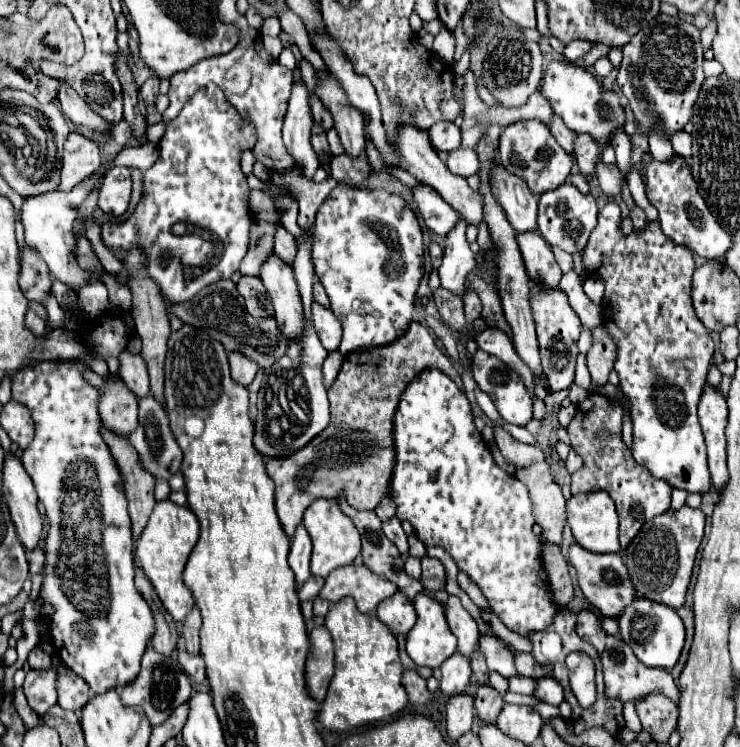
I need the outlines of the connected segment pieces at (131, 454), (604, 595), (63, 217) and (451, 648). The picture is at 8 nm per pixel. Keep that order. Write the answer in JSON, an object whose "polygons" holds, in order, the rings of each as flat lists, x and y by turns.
{"polygons":[[[101,425,101,435,119,467,119,473,125,485,125,495,129,501,133,539,139,539,155,507,155,497,153,497,155,477,149,471,145,471,145,467,139,461,139,453,129,443,129,439,109,431,103,425]],[[571,545,569,549,569,557,571,557,571,565,577,569,577,581,579,587,585,595,585,599,603,615,603,617,613,617,619,619,625,611,627,605,631,605,637,597,637,591,633,587,633,581,629,577,629,571,625,567,625,563,621,561,621,557,617,553,591,553,587,549,581,549,579,545]],[[94,173,67,193,65,191,51,191,45,195,27,197,23,203,23,209,21,209,21,219,23,219,23,227,25,227,25,241,41,253,51,275,55,279,59,279,61,283,65,283,69,289,73,289,77,295,83,285,89,283,91,275,87,273,87,269,79,267,79,263,75,259,75,229,73,227,75,227,77,213,79,213,77,207,89,195,90,190,99,183,99,180,102,180,101,176]],[[419,593,413,603,417,623,407,633,407,655,415,665,435,669,457,651,457,637,451,633,439,601,431,595]]]}

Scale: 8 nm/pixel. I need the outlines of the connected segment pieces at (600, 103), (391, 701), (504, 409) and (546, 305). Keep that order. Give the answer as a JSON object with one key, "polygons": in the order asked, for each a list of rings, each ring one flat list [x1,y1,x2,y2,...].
{"polygons":[[[553,61,549,63,543,83,543,95,549,99,553,111,565,121,565,125,575,133,589,133,593,141,605,149,611,145,611,135,625,127,625,107,621,105,619,97,599,85,599,81,583,67,577,67,569,61]],[[351,597,331,607,325,627,331,631,335,643,335,677,321,705,319,723,329,731,349,731,399,713,407,705,407,693,401,685,403,665,391,629,375,615,359,613]],[[477,349,473,353,471,361,473,361,473,377,475,377,477,385,481,387,481,391,485,391,491,397,499,415,511,425,525,427,529,423,529,419,533,417,533,399,531,399,531,393,527,391,525,383,519,379,519,375,511,367,507,367,499,357,485,353,483,349]],[[535,285,531,291,531,307,537,323,541,365,549,377,549,387,551,391,569,389,569,385,573,385,575,381,575,357,577,357,577,339,581,333,581,321,577,313,571,309,561,289,541,289]]]}

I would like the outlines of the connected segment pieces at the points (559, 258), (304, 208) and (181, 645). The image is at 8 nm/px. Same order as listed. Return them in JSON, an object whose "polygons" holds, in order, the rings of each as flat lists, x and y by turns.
{"polygons":[[[551,247,551,251,553,251,553,255,555,255,555,261,557,261,559,267,563,269,563,273,567,273,569,269,573,269,573,259,571,259,569,253,565,253,565,251,557,251,557,247]],[[289,169,285,173,273,173,271,181,275,185,285,185,291,189,291,195,297,199,297,205,299,205,297,223,301,229,313,227,313,219,315,219,319,205,325,201,329,191,335,189,335,185,337,185,337,181,333,177,327,177,323,183,313,183,313,181,301,177,299,173,295,173,295,169]],[[183,637,177,643,177,651,179,651,179,663,183,667,183,671,187,671,187,675,197,681,203,683,205,681,205,661,201,655,189,655,185,649,185,641]]]}

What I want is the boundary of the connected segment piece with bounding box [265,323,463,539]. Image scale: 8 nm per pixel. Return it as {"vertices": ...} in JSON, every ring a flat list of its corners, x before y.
{"vertices":[[411,323,409,331,391,345,347,355,337,381,329,389,329,427,315,437,307,449,283,461,265,461,267,475,275,483,277,517,289,539,301,523,303,511,315,499,339,499,343,495,353,507,375,509,377,503,389,495,389,479,395,465,391,437,393,415,403,389,423,367,439,367,463,387,451,361,435,345,427,327,419,323]]}

